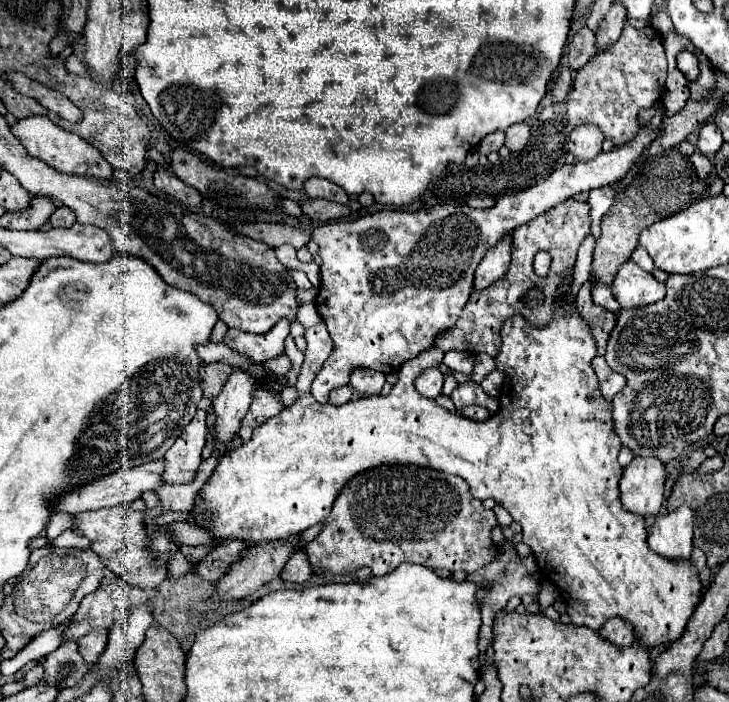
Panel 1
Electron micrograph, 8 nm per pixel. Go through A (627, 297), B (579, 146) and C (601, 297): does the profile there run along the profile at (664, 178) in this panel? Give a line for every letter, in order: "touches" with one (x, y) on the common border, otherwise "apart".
A: touches (618, 269)
B: apart
C: touches (603, 281)

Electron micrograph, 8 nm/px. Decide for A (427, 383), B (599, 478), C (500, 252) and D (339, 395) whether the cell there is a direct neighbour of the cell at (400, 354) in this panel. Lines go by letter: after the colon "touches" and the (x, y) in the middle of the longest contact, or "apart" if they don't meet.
A: apart
B: touches (322, 365)
C: touches (484, 257)
D: touches (334, 389)

